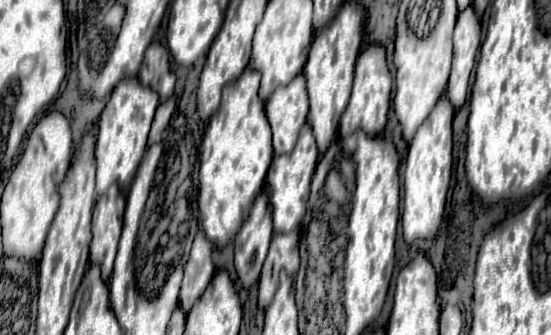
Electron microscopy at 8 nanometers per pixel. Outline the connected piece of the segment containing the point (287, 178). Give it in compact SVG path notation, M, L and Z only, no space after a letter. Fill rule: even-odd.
M306 123L300 129L298 141L288 155L274 155L270 169L268 169L268 179L266 183L270 185L270 203L272 203L272 221L274 221L274 233L290 233L296 229L306 213L306 203L308 203L308 193L310 193L310 179L314 175L314 167L318 163L320 151L316 147L316 139L312 135L310 123Z

